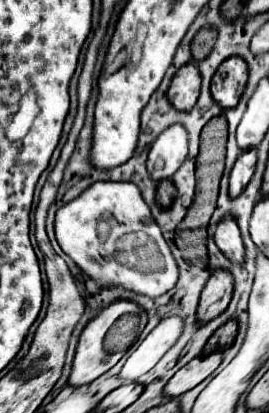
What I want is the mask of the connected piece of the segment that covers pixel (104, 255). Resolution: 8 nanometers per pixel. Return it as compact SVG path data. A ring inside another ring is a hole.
M97 181L89 189L85 189L77 199L69 201L57 211L55 217L55 235L59 247L77 263L77 267L99 283L105 289L127 289L145 297L159 297L167 293L177 283L177 263L165 243L161 229L151 217L147 203L141 197L141 191L133 183L113 183L113 181ZM143 231L157 241L157 249L161 249L161 269L153 269L153 257L143 257L141 269L129 269L117 265L115 257L115 241L121 233Z

